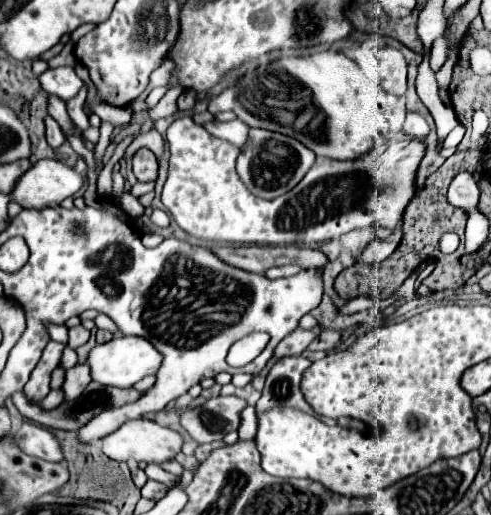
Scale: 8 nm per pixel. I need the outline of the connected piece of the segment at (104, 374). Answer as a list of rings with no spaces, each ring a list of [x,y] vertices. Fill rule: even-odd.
[[[117,335],[109,343],[95,345],[87,355],[91,379],[99,385],[111,385],[111,387],[133,387],[145,375],[155,375],[161,361],[163,355],[147,339],[127,337],[127,335]]]

